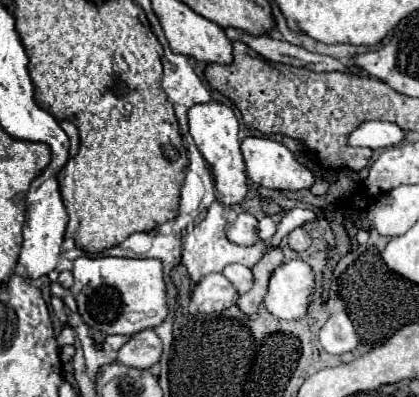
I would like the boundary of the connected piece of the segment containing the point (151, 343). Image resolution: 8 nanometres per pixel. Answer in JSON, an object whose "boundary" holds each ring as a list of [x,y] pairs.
{"boundary":[[[145,329],[135,333],[117,353],[117,361],[135,367],[135,369],[149,369],[159,361],[161,355],[161,339],[151,331]]]}

